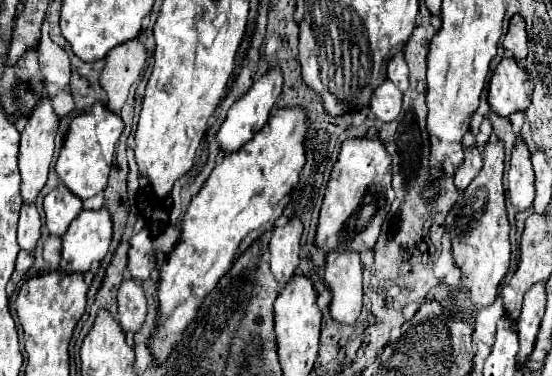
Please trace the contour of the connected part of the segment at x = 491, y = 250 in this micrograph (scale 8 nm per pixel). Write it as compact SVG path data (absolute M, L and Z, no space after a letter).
M499 139L487 141L483 147L483 169L473 183L461 193L447 215L447 233L451 237L451 251L455 263L461 267L467 297L477 307L493 305L501 279L509 269L509 221L503 193L503 161L505 151Z

